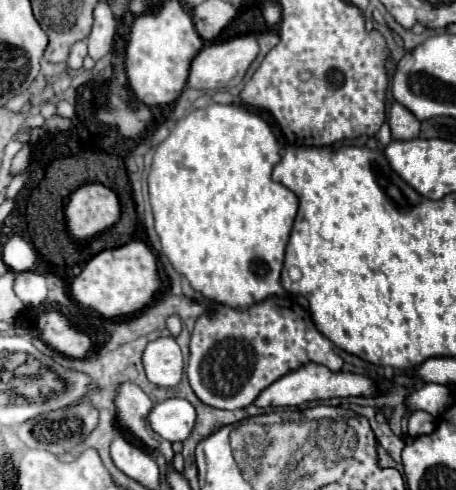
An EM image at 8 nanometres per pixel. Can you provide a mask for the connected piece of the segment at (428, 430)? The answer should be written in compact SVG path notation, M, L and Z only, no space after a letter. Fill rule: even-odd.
M412 412L410 414L410 422L408 422L408 434L414 436L422 436L422 434L432 434L432 430L436 428L436 418L430 416L428 412Z

